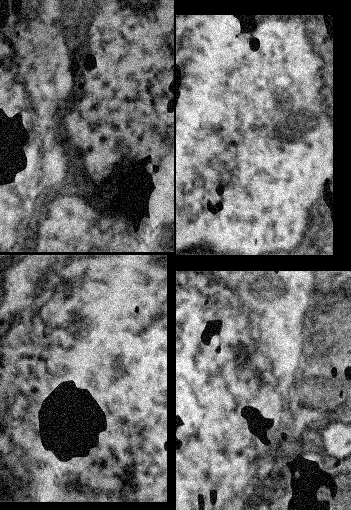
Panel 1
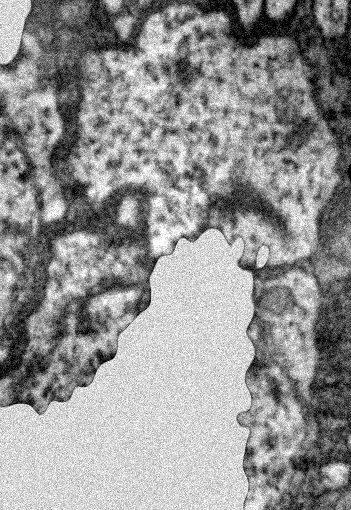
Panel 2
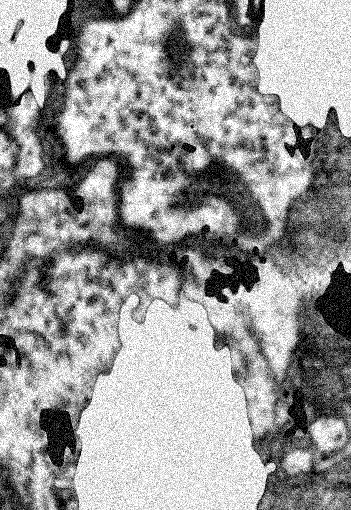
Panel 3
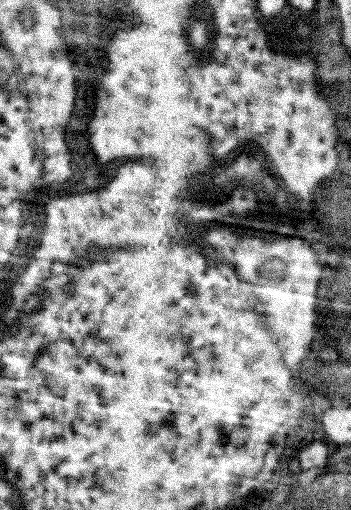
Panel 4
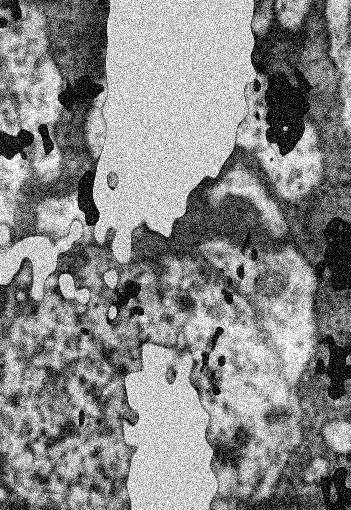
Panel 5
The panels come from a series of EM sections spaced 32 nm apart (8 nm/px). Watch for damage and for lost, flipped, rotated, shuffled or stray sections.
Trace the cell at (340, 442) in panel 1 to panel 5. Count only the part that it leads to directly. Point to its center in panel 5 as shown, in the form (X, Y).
(342, 437)

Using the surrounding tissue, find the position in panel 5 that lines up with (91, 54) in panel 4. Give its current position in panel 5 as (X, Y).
(80, 54)

